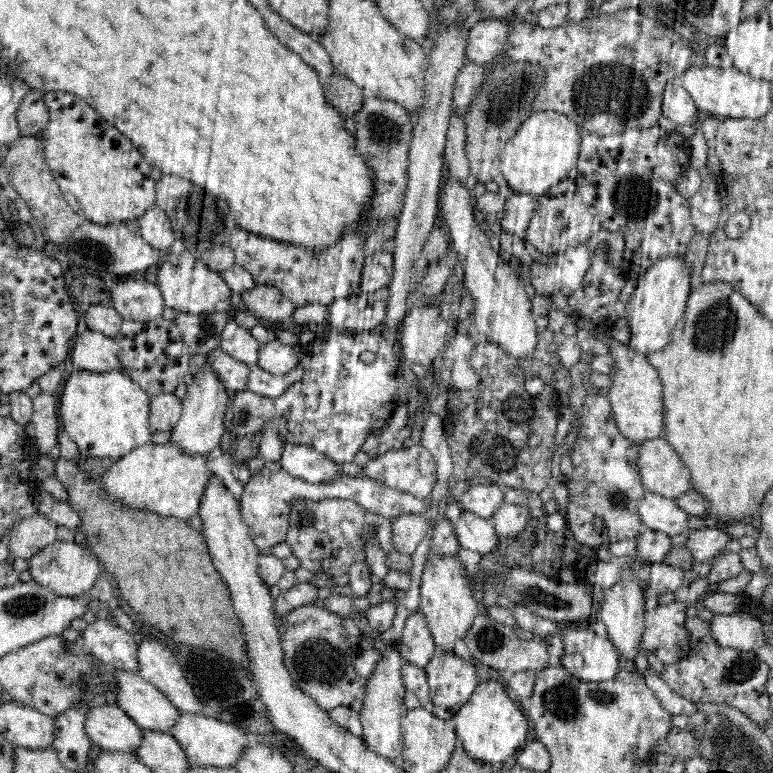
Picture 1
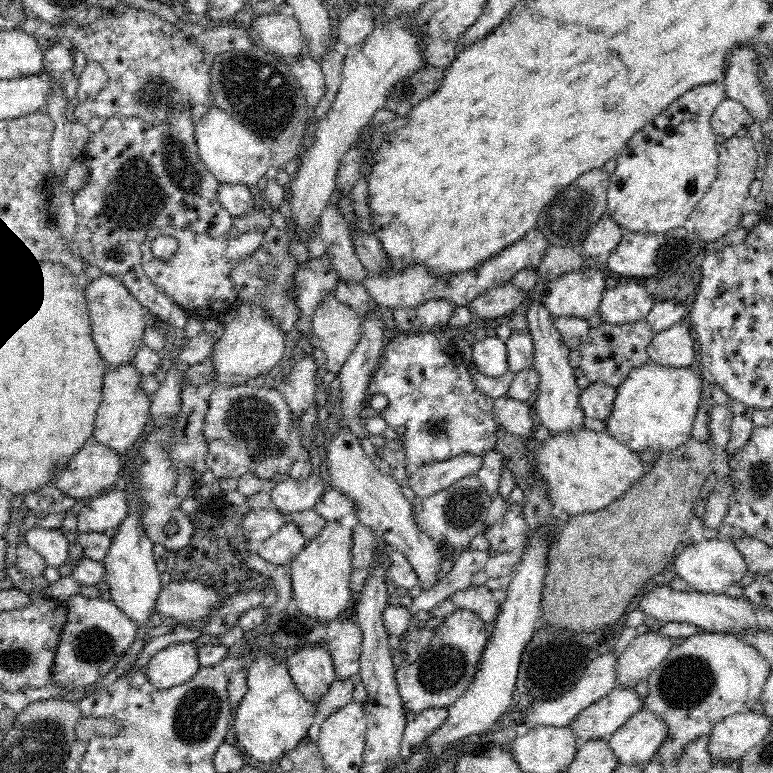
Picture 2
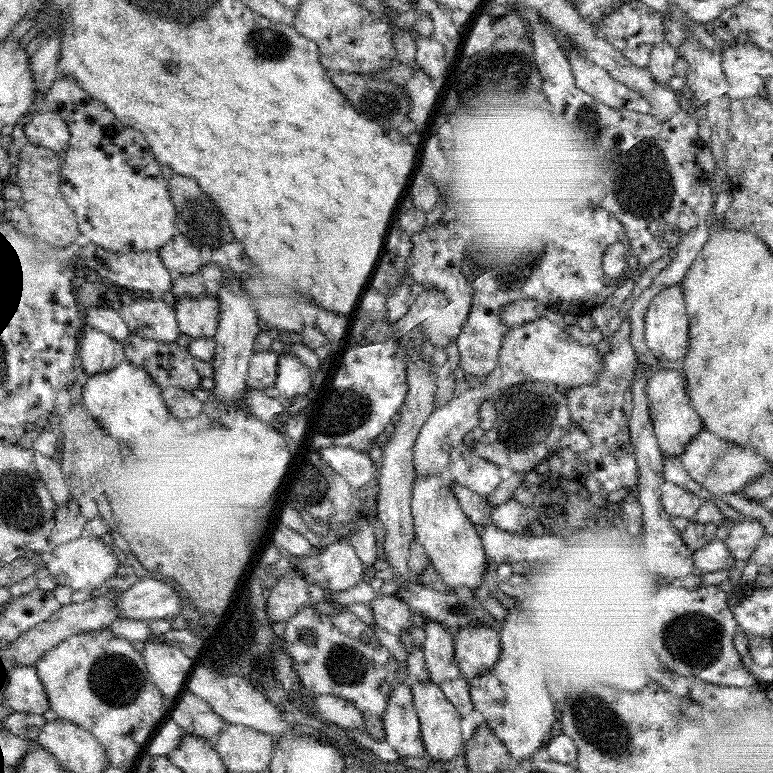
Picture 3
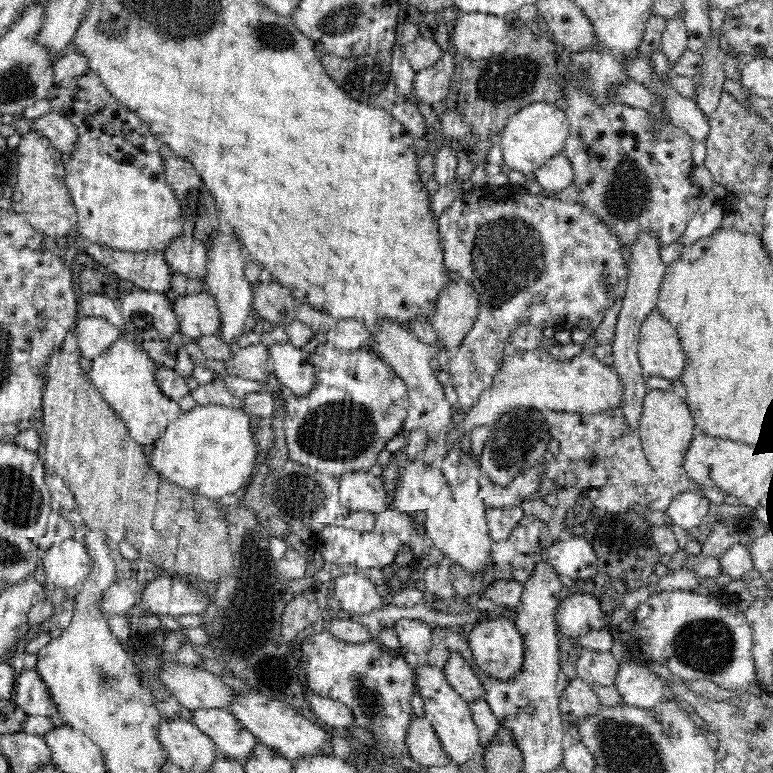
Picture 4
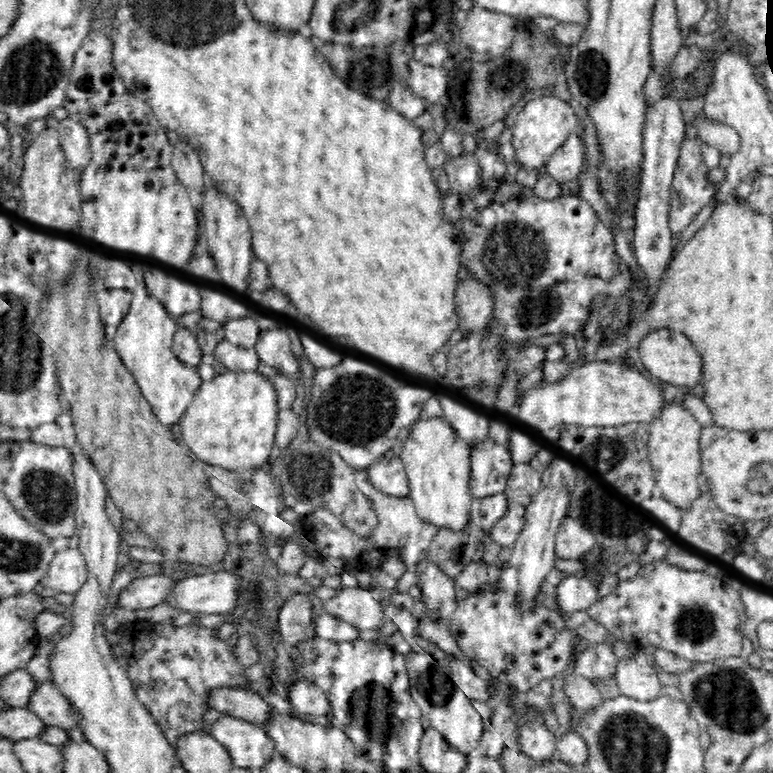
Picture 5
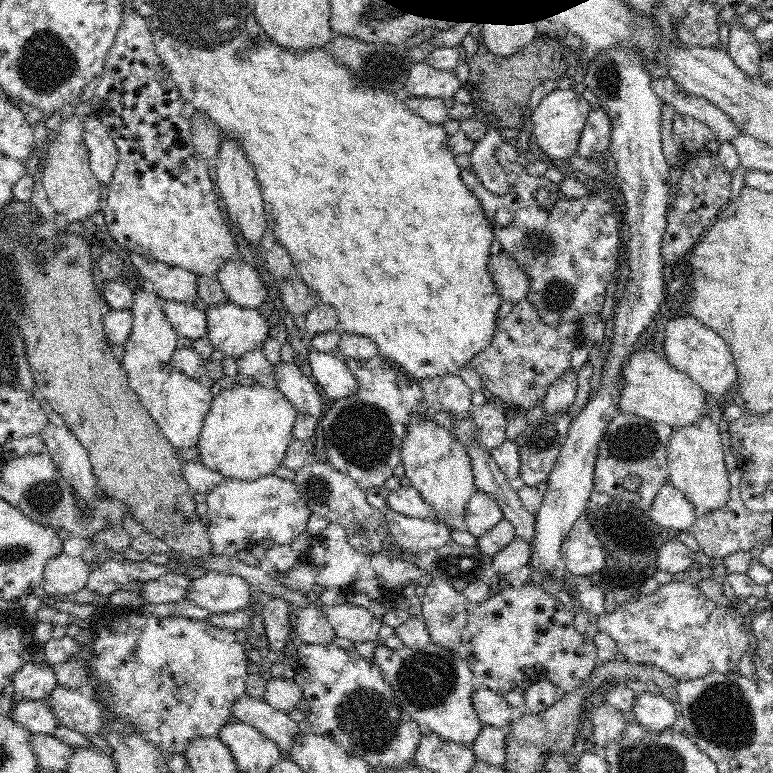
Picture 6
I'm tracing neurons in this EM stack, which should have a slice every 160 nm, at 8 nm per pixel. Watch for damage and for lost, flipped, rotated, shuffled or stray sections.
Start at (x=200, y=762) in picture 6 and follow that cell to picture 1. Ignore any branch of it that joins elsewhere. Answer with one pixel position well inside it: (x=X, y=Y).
(x=107, y=725)

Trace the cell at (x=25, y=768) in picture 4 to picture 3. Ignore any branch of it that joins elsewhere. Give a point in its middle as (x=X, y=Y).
(x=8, y=747)

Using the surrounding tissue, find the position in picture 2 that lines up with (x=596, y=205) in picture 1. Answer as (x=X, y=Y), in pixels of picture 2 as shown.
(x=176, y=205)

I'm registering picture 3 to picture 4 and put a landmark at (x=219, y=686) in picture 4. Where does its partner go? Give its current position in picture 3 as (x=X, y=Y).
(x=204, y=674)

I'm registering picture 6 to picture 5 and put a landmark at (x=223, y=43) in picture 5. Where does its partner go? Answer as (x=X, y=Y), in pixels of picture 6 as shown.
(x=235, y=44)

